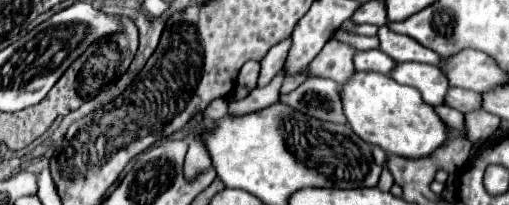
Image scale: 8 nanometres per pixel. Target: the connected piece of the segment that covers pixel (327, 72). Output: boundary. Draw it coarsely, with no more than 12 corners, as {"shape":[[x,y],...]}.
{"shape":[[328,40],[308,76],[348,82],[356,48]]}

